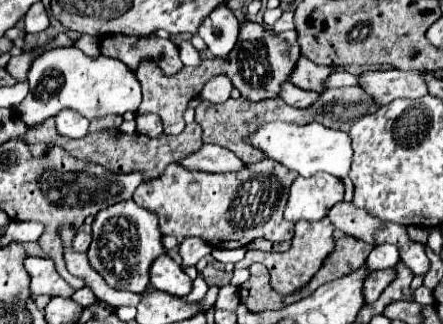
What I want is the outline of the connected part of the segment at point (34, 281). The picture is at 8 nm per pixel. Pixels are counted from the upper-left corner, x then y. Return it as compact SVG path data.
M26 257L24 269L30 275L32 295L46 293L50 297L70 297L74 289L56 273L54 263L44 257Z

